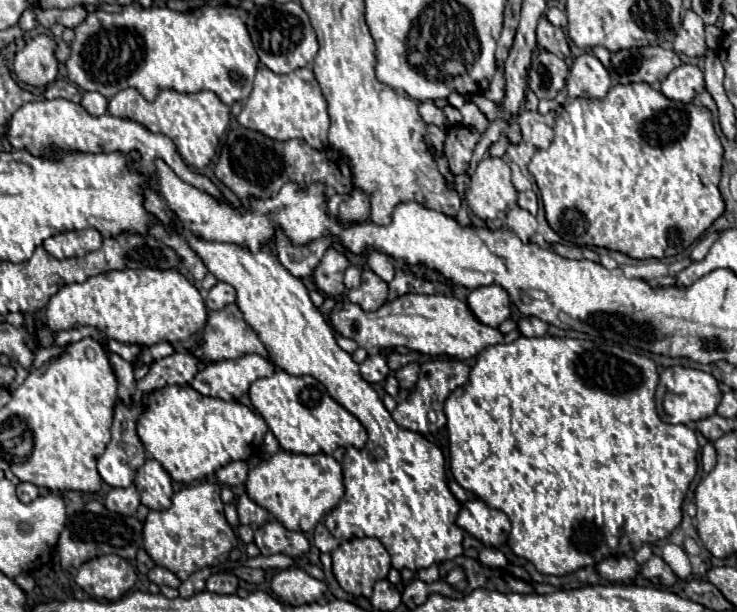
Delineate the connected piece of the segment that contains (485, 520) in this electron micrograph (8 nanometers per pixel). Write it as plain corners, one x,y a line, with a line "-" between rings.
468,500
466,506
462,506
456,524
486,546
494,548
502,546
510,534
508,516
500,510
488,508
482,500

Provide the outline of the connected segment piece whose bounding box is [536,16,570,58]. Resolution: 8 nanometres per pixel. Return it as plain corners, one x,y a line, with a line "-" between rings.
542,16
538,20
538,28
536,28
536,38
538,38
538,44
542,48
546,48
548,52
556,54
558,58
566,58
570,54
570,48
568,48
568,40
564,36
564,32
556,26
552,26
548,22
546,16

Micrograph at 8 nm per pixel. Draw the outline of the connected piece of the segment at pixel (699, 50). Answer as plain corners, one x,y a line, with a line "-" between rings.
688,10
682,20
682,28
678,30
674,40
674,52
694,56
694,58
700,58
706,54
704,22
692,10

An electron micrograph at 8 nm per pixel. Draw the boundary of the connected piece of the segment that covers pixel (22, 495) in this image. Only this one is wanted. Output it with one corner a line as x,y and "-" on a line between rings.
20,482
20,484
16,486
16,494
18,494
18,500
20,500
20,502
28,504
28,502
32,502
32,500
36,500
36,498
38,498
40,490
38,490
34,484

